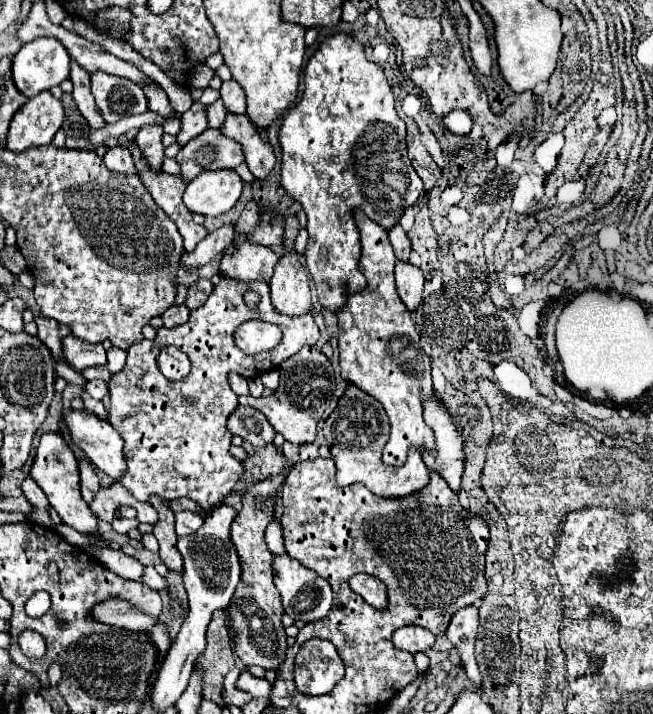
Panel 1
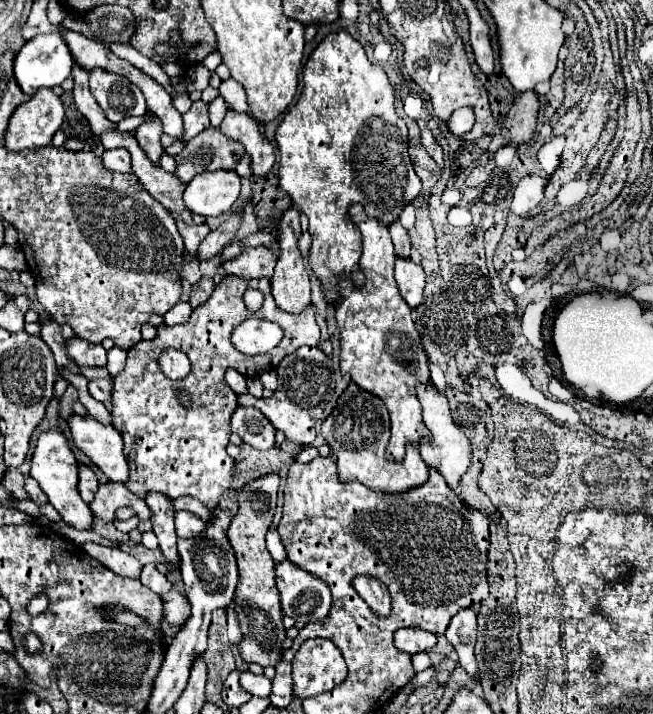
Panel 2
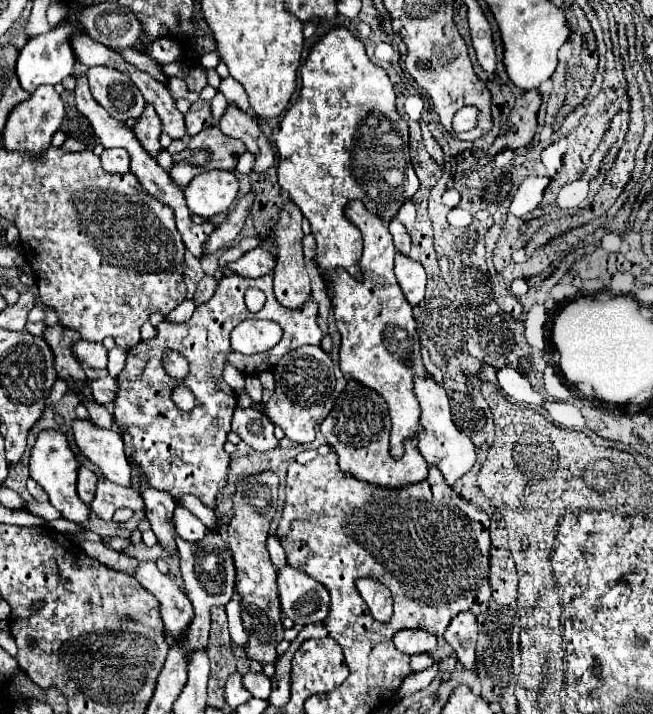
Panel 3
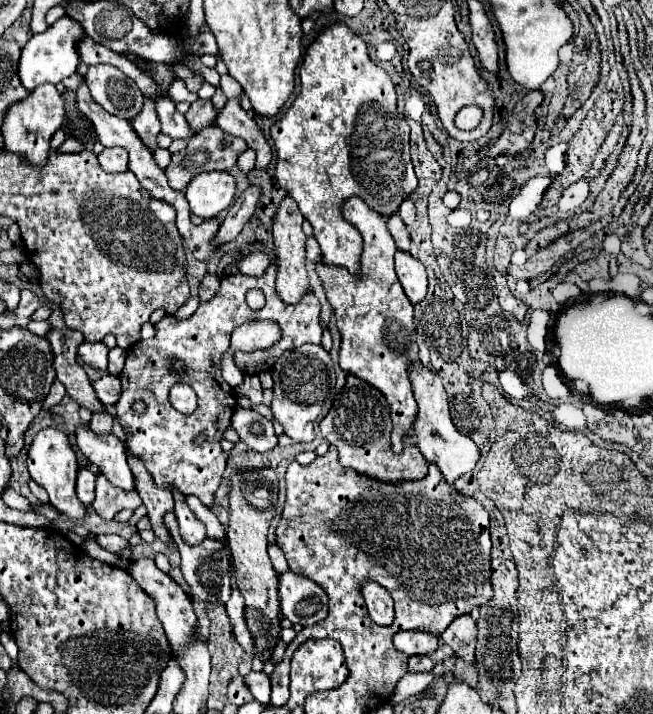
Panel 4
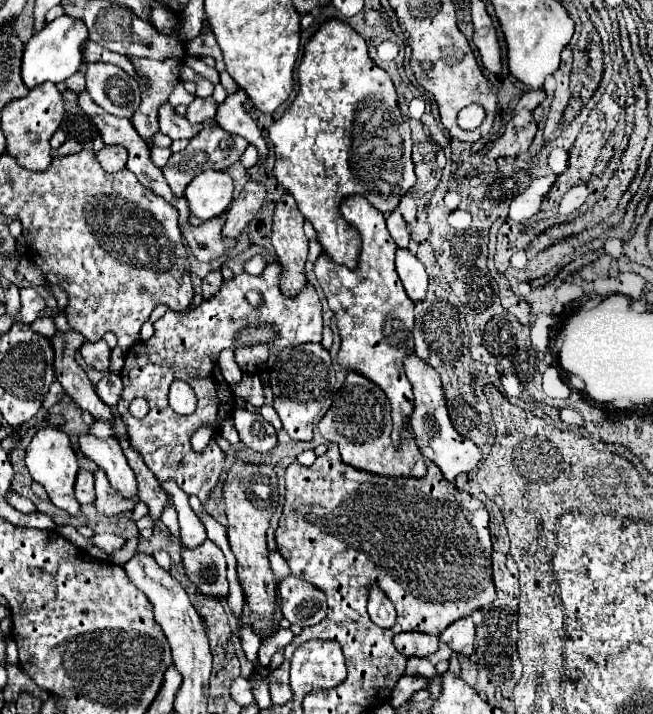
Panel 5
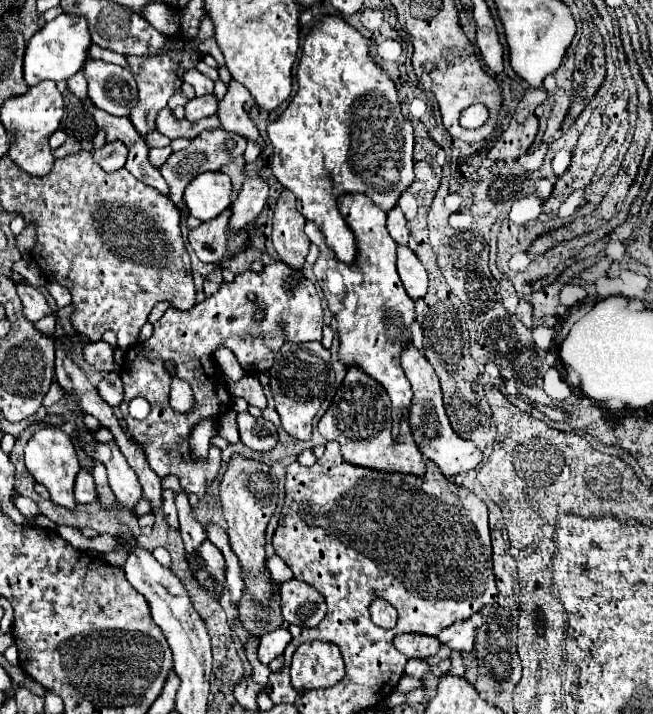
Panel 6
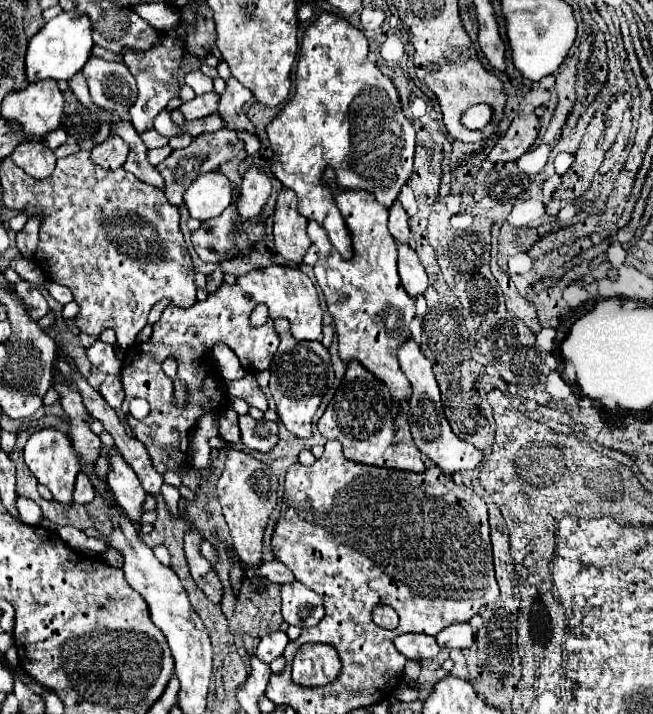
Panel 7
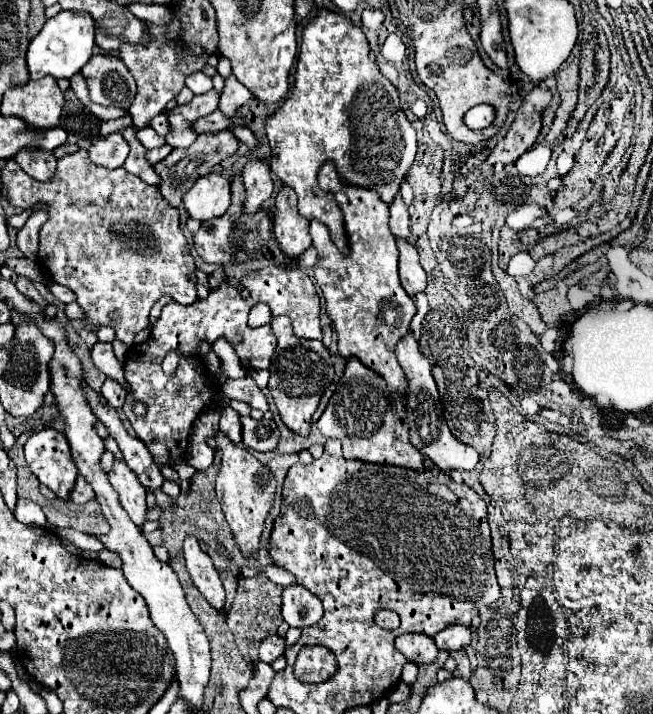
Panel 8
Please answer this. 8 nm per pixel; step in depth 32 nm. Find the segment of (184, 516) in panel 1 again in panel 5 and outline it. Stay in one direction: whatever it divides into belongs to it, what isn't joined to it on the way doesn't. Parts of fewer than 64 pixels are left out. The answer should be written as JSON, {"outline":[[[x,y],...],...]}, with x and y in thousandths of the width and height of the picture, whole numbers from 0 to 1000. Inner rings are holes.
{"outline":[[[265,672],[250,675],[247,681],[259,689],[266,711],[270,711],[279,762],[285,762],[291,768],[306,765],[315,756],[315,742],[312,742],[312,734],[306,731],[306,725],[294,717],[288,695]]]}

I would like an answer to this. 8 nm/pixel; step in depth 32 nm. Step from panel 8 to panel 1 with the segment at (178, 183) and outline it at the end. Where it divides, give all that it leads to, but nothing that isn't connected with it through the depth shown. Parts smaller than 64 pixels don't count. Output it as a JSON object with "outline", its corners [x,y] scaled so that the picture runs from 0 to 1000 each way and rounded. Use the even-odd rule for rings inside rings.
{"outline":[[[319,179],[297,196],[291,196],[270,218],[279,232],[279,249],[297,252],[312,238],[361,235],[374,227],[371,204],[361,196],[346,193],[337,182]]]}

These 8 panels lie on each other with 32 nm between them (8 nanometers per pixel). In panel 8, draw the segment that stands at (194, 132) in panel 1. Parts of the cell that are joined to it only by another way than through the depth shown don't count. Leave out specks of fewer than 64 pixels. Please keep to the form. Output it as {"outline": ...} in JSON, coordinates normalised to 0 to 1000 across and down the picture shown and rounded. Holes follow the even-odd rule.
{"outline":[[[322,126],[315,132],[297,134],[294,143],[288,143],[288,146],[270,148],[266,157],[276,157],[288,171],[294,171],[294,168],[303,168],[309,162],[325,160],[334,151],[334,137],[337,137],[337,132],[331,126]]]}

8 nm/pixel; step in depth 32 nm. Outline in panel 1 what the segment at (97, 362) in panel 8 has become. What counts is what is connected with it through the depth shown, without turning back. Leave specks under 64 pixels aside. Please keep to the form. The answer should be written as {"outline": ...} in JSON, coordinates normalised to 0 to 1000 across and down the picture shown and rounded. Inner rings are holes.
{"outline":[[[116,471],[95,473],[95,493],[101,510],[116,521],[126,521],[132,513],[153,513],[162,507],[162,490],[156,482],[138,482]]]}

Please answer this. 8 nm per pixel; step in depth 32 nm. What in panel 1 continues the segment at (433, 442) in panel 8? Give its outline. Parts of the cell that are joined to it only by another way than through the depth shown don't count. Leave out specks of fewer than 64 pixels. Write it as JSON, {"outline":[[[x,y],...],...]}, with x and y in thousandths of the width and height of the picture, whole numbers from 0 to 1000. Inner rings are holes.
{"outline":[[[668,555],[652,560],[649,588],[658,591],[668,608],[671,633],[668,639],[658,639],[658,633],[646,633],[646,641],[655,650],[655,655],[671,661],[695,689],[704,689],[704,669],[714,650],[711,613],[704,602],[692,594],[683,569],[677,569]]]}

